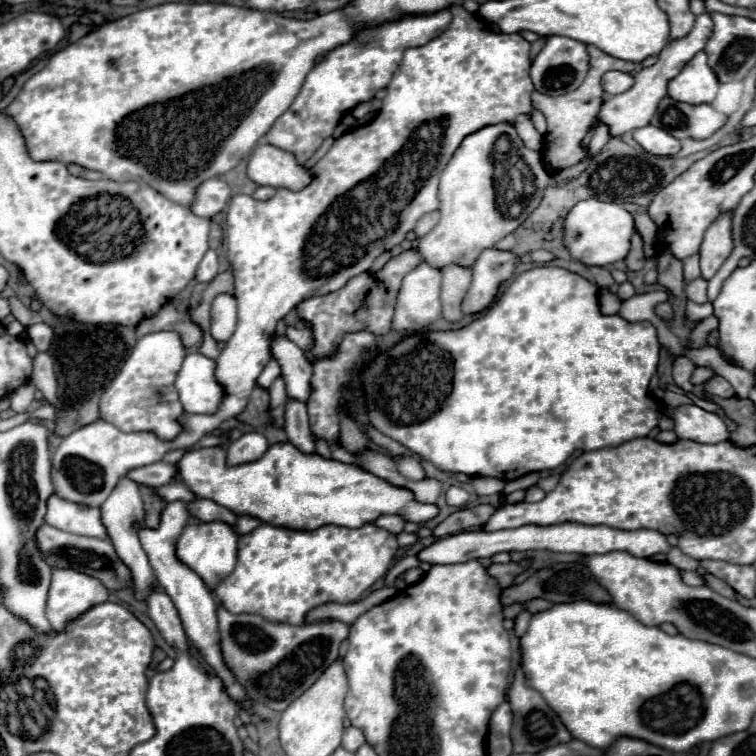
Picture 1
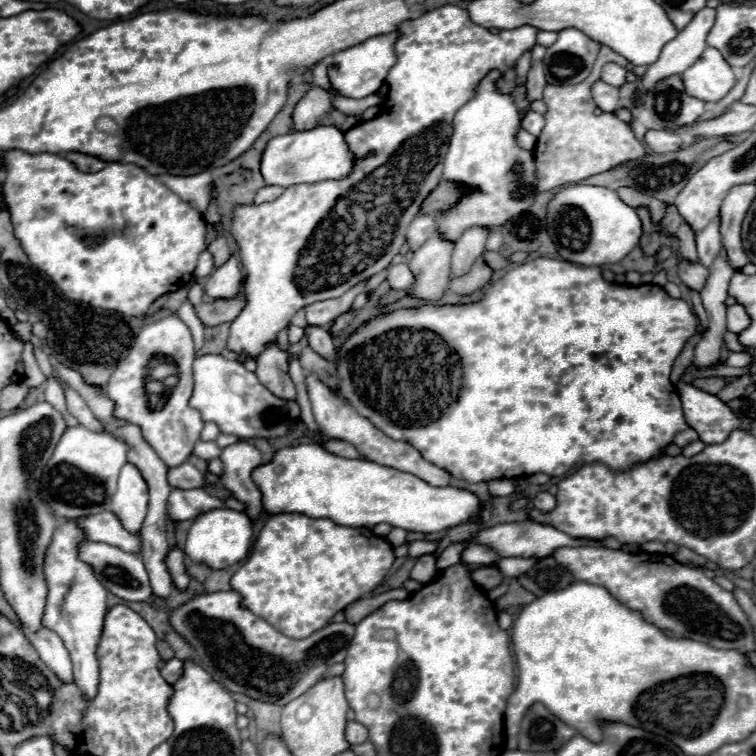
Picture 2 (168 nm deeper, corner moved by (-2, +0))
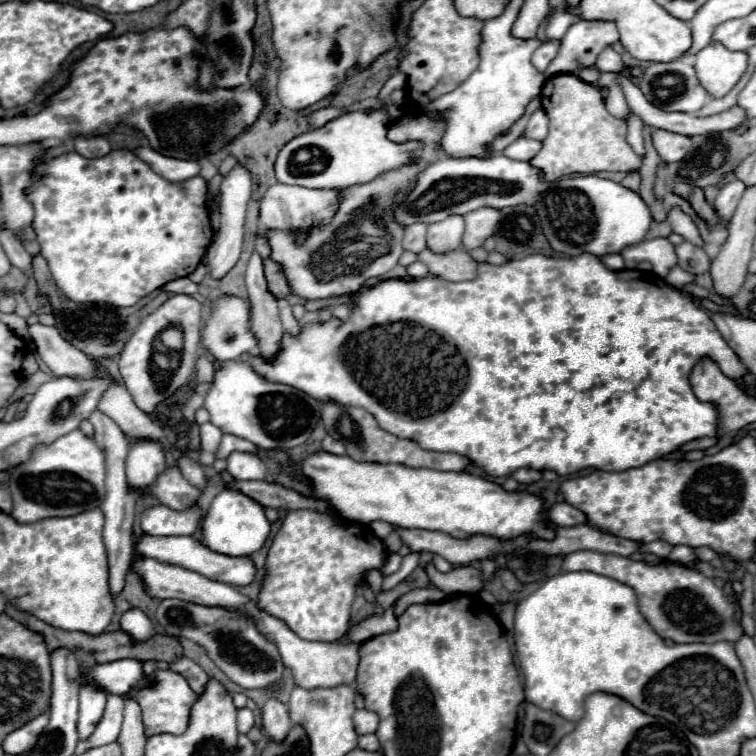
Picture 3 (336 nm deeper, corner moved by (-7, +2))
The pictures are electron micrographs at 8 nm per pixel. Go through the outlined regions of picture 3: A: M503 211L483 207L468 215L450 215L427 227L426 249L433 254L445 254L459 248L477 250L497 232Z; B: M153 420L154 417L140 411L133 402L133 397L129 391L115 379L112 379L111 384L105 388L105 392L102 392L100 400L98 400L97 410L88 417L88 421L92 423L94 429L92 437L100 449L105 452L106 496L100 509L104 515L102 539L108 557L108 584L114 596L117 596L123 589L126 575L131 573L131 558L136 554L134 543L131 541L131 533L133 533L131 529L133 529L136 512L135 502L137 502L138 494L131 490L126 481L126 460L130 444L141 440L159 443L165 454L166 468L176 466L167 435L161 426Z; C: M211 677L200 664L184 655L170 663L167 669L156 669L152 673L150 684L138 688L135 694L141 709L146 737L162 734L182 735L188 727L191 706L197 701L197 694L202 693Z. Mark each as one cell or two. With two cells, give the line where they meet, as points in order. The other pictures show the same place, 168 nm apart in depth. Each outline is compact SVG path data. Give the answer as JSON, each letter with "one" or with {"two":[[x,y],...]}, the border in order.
{"A":{"two":[[464,216],[463,232],[462,247]]},"B":{"two":[[97,410],[106,414],[131,442]]},"C":{"two":[[167,668],[177,672],[196,694]]}}

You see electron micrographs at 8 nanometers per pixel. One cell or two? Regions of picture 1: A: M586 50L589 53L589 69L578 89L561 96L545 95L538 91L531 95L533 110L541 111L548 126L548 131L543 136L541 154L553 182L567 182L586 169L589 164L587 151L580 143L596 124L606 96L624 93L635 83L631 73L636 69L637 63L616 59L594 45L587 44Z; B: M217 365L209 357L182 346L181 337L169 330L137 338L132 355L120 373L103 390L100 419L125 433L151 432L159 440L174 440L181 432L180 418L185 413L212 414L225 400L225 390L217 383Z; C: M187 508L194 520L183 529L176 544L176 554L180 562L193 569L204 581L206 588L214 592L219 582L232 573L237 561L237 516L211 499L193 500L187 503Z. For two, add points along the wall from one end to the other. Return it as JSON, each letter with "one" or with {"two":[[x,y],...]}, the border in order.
{"A":{"two":[[630,73],[620,70],[608,70],[600,79],[601,87],[606,95]]},"B":{"two":[[188,351],[183,357],[173,382],[177,390],[179,402],[185,412]]},"C":{"two":[[194,520],[206,522],[217,520],[225,522],[234,528]]}}

